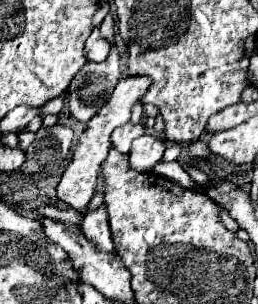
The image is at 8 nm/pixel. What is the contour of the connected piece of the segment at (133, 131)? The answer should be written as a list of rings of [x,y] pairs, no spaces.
[[[127,122],[125,126],[119,126],[113,136],[111,136],[111,142],[113,142],[113,148],[119,150],[121,154],[129,154],[131,152],[131,142],[145,134],[145,124],[133,124],[133,122]]]

